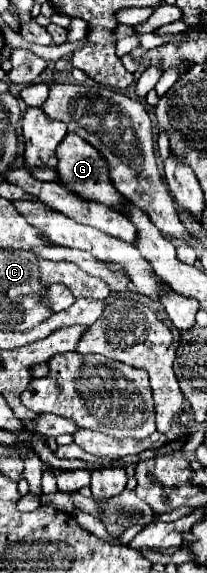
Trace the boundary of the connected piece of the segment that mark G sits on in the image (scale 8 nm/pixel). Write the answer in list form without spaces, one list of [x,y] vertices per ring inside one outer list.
[[[69,133],[65,137],[65,141],[61,141],[61,145],[57,147],[57,173],[61,177],[61,183],[77,193],[79,197],[83,199],[89,199],[89,201],[99,201],[107,207],[113,207],[113,209],[121,209],[127,199],[121,197],[117,193],[117,189],[113,187],[111,179],[109,179],[109,169],[107,169],[107,163],[105,159],[101,157],[101,153],[97,149],[93,149],[93,145],[87,145],[87,141],[83,141],[81,137]]]

